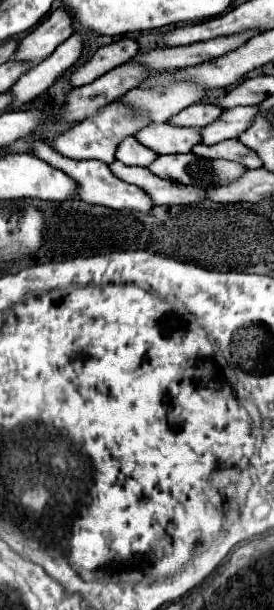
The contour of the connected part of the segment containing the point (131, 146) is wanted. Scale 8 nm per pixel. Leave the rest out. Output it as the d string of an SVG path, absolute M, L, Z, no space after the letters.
M126 137L124 141L120 141L120 145L116 147L116 159L122 161L124 165L150 165L158 155L150 149L146 149L144 145L140 145L134 137Z

